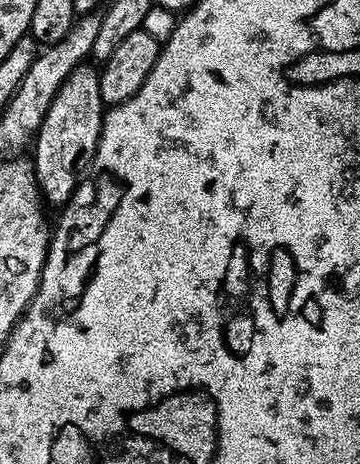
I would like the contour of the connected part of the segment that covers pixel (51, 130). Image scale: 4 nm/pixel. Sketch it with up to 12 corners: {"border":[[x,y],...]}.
{"border":[[93,65],[60,84],[37,134],[43,199],[65,206],[104,117]]}

